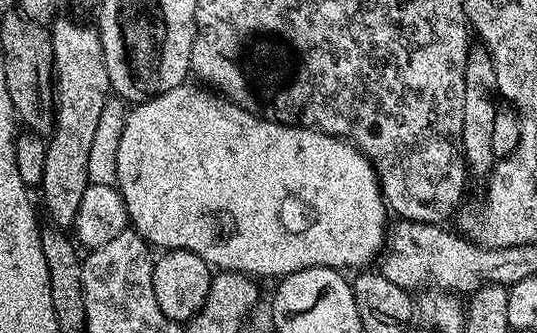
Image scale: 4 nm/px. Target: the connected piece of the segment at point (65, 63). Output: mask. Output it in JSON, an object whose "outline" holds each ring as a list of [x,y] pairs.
{"outline":[[[58,16],[51,25],[57,121],[47,137],[47,163],[43,166],[43,179],[39,186],[45,209],[49,212],[48,220],[58,227],[72,226],[75,215],[79,213],[83,191],[87,191],[90,184],[88,155],[91,143],[94,142],[99,115],[111,97],[100,32],[92,24],[80,25],[65,16]]]}

